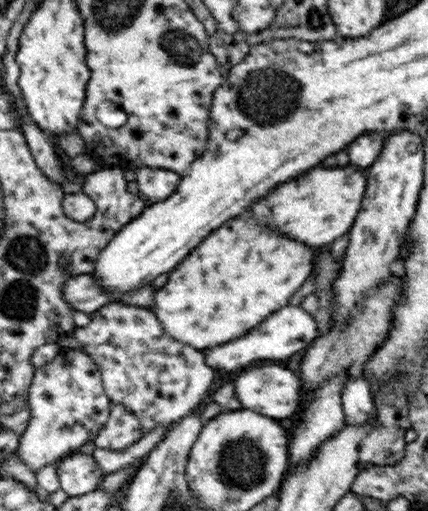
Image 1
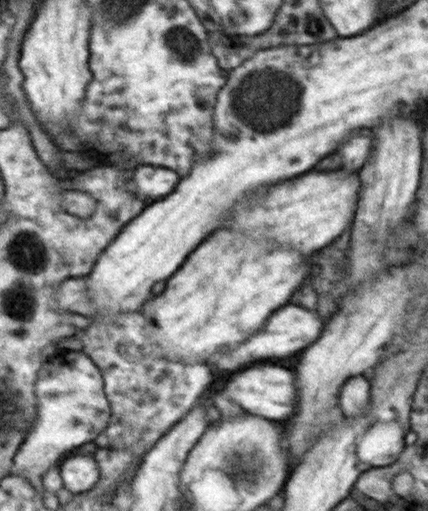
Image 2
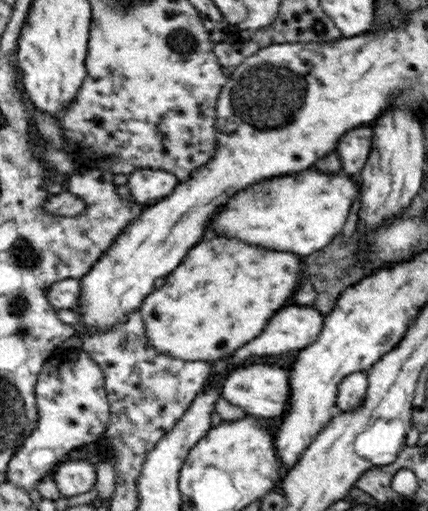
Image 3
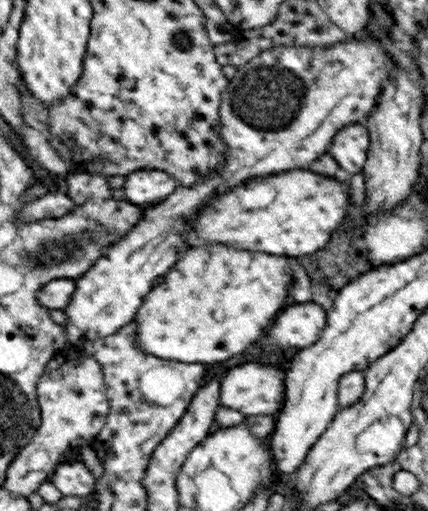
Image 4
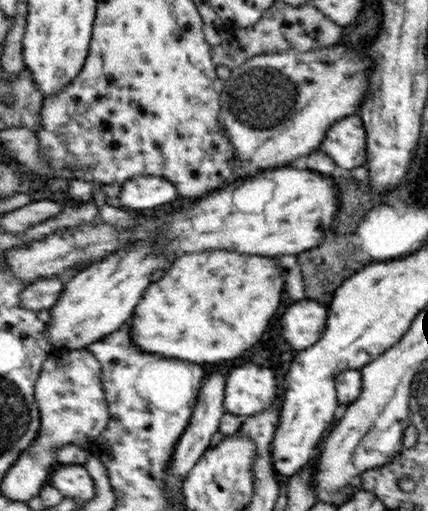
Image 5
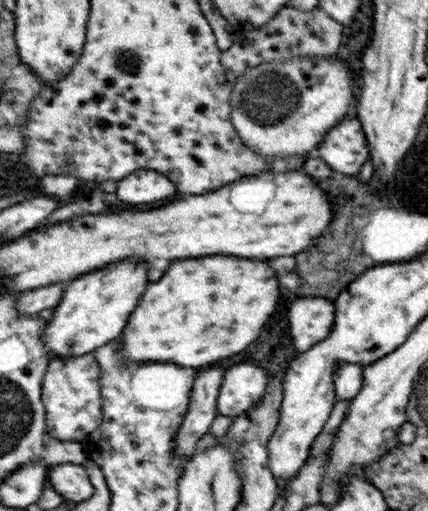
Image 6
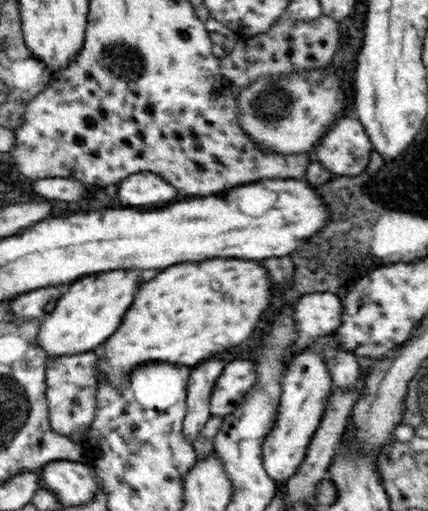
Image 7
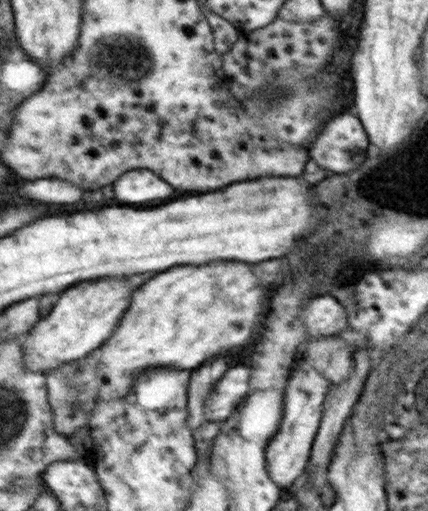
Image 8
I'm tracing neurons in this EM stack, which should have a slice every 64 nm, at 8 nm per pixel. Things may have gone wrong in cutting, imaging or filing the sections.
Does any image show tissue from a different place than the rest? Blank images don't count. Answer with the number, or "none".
none

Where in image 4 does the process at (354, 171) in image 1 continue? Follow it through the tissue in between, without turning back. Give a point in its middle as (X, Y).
(296, 213)

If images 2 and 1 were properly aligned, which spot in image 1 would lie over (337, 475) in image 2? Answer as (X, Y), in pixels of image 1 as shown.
(336, 473)

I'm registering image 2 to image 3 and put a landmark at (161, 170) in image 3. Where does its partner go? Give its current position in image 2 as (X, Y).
(162, 168)

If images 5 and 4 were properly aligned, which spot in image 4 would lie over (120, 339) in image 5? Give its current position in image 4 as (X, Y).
(120, 343)

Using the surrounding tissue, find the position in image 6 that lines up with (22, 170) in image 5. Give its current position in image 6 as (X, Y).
(24, 165)

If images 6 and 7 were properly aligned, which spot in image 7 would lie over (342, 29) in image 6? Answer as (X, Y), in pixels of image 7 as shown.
(342, 30)

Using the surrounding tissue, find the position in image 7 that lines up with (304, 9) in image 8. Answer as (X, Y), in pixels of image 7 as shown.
(304, 13)

